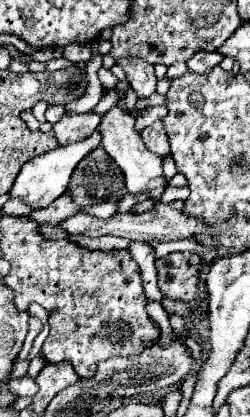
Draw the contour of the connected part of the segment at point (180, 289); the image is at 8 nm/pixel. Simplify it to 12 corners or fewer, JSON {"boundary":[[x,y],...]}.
{"boundary":[[171,252],[155,262],[159,288],[181,302],[197,298],[201,258]]}

